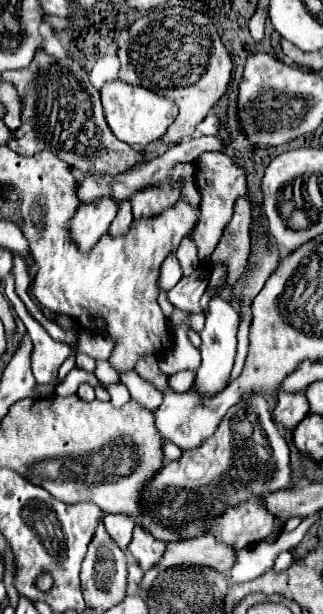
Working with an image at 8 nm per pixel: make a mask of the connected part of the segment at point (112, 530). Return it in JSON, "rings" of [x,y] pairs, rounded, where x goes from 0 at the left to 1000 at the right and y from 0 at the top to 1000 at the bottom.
{"rings":[[[325,839],[319,855],[325,855],[337,875],[362,884],[362,891],[387,897],[399,881],[406,881],[418,845],[399,839]]]}

